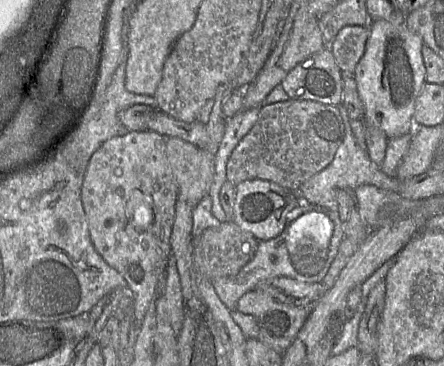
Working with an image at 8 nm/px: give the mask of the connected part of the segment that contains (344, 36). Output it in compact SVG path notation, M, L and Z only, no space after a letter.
M348 25L336 35L331 46L335 62L344 75L353 75L365 52L369 26Z

